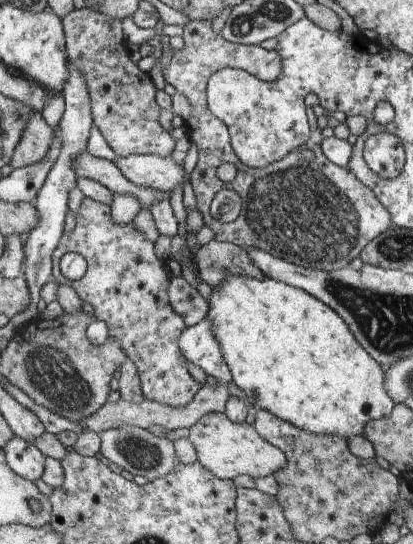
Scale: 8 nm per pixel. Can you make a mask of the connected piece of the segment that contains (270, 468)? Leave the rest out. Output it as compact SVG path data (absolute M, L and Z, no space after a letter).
M209 412L190 427L189 439L196 449L198 460L223 479L235 479L238 475L253 478L279 473L288 465L285 452L263 439L258 428L247 422L235 423L225 412Z

